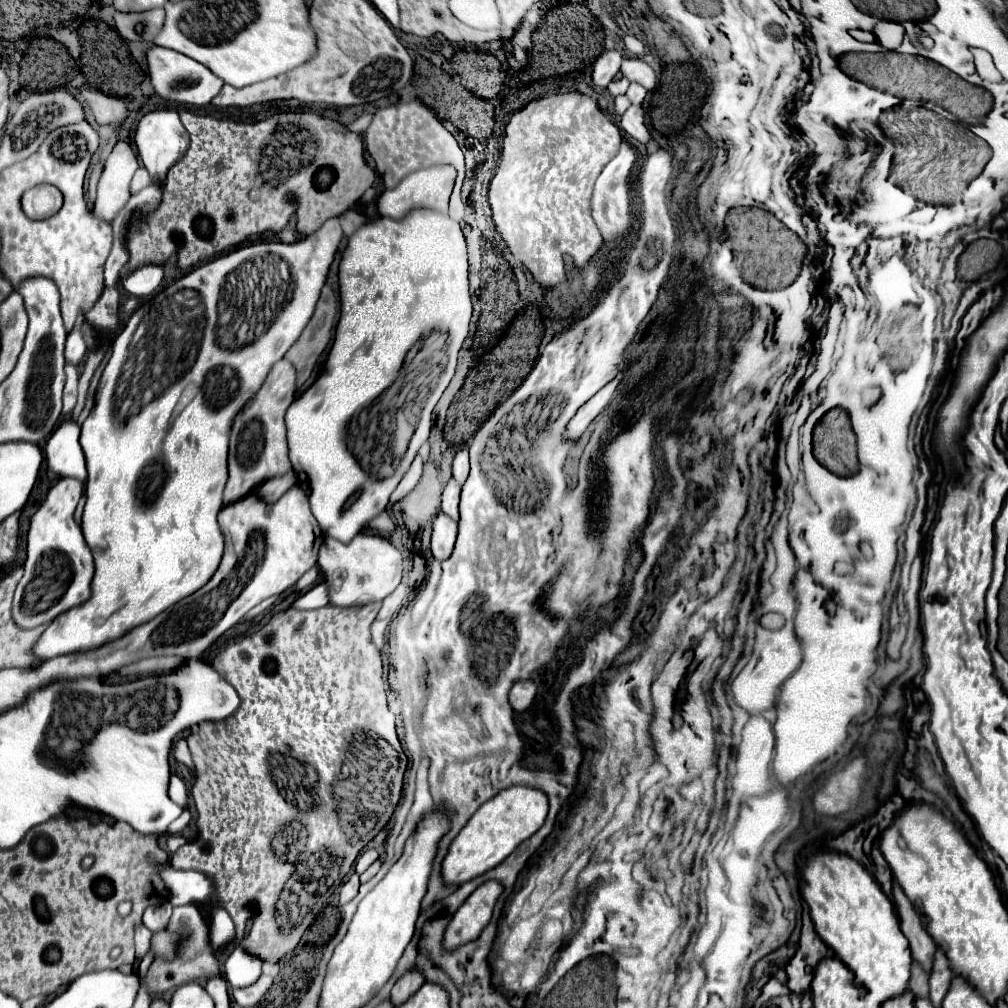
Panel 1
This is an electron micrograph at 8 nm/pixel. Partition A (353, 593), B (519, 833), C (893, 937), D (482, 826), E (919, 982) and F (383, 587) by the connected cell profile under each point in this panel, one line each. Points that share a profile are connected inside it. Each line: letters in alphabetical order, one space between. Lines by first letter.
A F
B D
C
E

